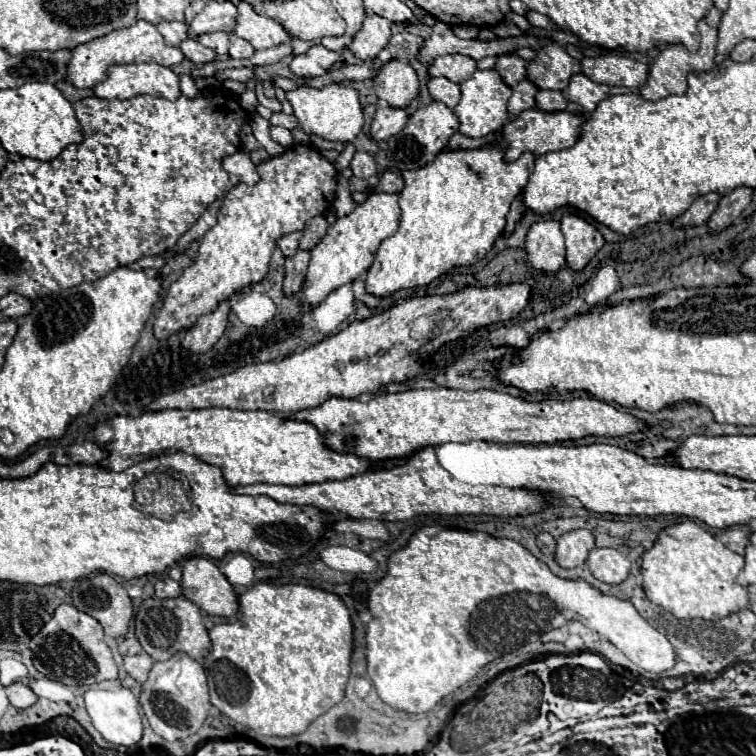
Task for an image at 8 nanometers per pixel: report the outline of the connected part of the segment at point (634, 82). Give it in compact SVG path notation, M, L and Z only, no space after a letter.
M605 55L581 61L583 73L595 83L605 85L625 85L625 87L643 87L649 77L649 65L623 55Z

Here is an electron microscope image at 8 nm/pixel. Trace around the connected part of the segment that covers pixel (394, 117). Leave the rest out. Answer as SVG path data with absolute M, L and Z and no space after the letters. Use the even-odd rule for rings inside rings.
M379 107L375 113L375 119L371 123L371 135L377 141L387 141L389 137L403 131L403 127L409 121L407 109L395 109L395 107Z

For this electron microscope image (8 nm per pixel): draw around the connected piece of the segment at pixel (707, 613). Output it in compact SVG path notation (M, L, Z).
M683 521L659 531L655 545L641 555L641 575L643 575L643 589L647 597L663 607L665 611L673 613L677 619L709 619L717 621L731 613L737 613L747 607L749 597L747 589L737 583L737 573L743 569L743 557L727 549L719 539L707 533L693 521Z

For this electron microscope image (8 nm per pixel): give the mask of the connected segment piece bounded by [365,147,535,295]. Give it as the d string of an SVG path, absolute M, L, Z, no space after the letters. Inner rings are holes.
M481 147L481 149L447 149L441 151L435 161L425 167L401 171L405 187L399 195L401 221L395 235L385 239L375 253L375 261L367 273L367 291L373 295L391 295L399 289L429 285L441 273L457 265L473 265L485 257L497 237L505 229L505 219L511 201L527 185L533 173L535 155L525 151L517 161L505 161L505 149Z

